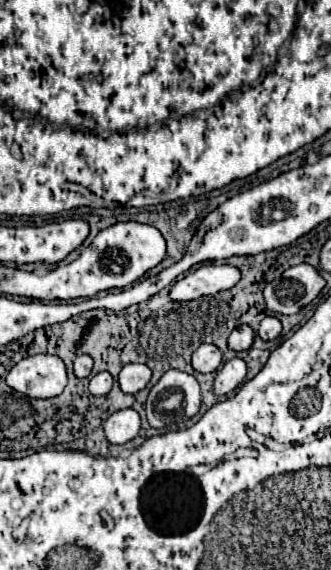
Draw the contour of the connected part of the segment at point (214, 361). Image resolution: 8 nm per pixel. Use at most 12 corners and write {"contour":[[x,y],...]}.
{"contour":[[201,344],[193,352],[193,368],[201,374],[215,372],[221,350]]}

